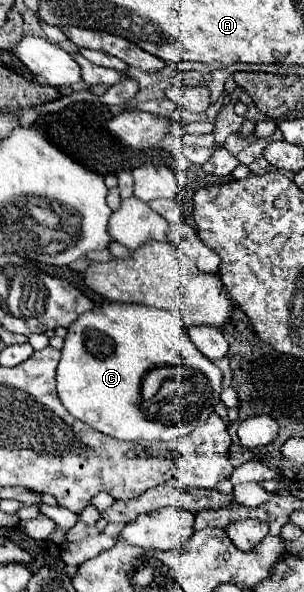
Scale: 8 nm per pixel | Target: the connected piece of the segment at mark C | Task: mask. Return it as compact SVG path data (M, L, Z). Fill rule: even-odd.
M107 303L107 305L101 305L101 307L95 307L91 309L89 313L83 313L77 321L73 321L69 327L67 327L67 337L65 337L65 343L63 343L63 349L61 349L61 361L59 361L59 367L57 367L57 393L59 393L59 399L61 403L65 405L65 409L81 419L85 425L109 435L109 437L115 437L115 439L121 439L121 441L143 441L143 439L153 439L153 441L173 441L173 439L179 439L187 433L191 433L195 427L203 425L207 421L207 417L213 413L213 407L219 403L219 393L221 393L221 371L215 363L207 361L205 355L201 355L197 351L197 347L193 347L193 343L189 341L189 335L185 331L185 327L181 325L181 321L177 317L173 317L169 311L165 309L155 309L155 307L141 307L141 305L129 305L129 303ZM153 371L159 371L159 379L161 379L161 385L157 389L157 393L153 395Z

